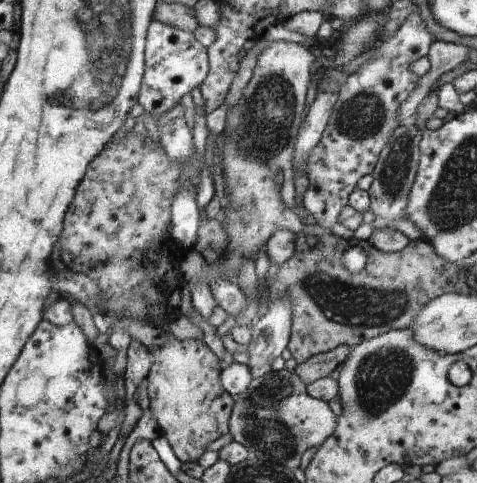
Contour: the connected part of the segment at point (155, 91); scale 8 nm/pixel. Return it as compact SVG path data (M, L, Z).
M153 19L148 32L148 48L146 50L146 71L140 90L140 105L155 118L169 112L173 106L181 102L185 94L200 87L209 74L209 54L195 34Z

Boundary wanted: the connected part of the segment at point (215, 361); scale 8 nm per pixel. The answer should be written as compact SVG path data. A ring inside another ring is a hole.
M167 336L161 345L151 345L148 380L148 405L161 428L183 462L199 460L207 446L230 432L236 399L221 384L222 357L217 356L201 338L180 339Z

